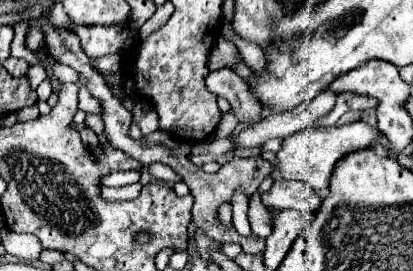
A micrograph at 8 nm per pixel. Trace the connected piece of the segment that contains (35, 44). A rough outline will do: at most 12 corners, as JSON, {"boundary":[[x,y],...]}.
{"boundary":[[36,27],[28,31],[26,47],[36,51],[44,45],[42,31]]}

